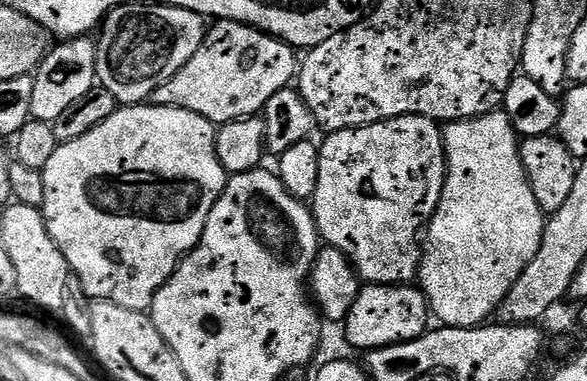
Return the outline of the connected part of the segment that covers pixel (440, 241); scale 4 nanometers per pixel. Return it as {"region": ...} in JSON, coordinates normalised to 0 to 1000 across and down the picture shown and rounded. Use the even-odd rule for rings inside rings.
{"region":[[[862,297],[818,299],[813,310],[792,310],[787,320],[763,323],[756,333],[755,360],[758,365],[758,491],[751,507],[748,535],[721,614],[717,698],[710,706],[710,730],[714,732],[714,759],[731,793],[736,832],[755,856],[796,861],[831,848],[845,827],[864,766],[871,766],[877,735],[884,735],[884,724],[894,711],[898,693],[905,693],[905,682],[911,682],[911,661],[918,661],[918,640],[928,606],[932,564],[918,546],[918,535],[911,525],[911,504],[905,504],[905,483],[898,472],[894,444],[888,428],[884,354],[867,320]]]}

